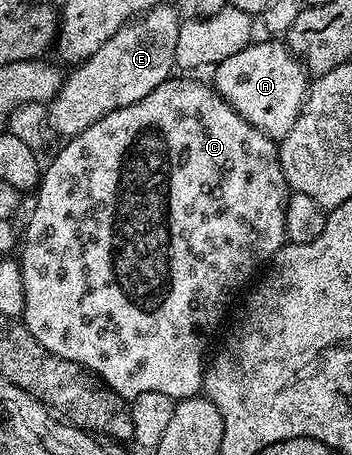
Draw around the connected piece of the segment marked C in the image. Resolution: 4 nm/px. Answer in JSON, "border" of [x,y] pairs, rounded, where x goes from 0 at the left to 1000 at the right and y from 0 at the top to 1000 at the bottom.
{"border":[[[474,176],[440,191],[429,209],[406,209],[406,218],[293,253],[224,297],[193,303],[176,316],[185,321],[153,341],[151,356],[125,365],[99,418],[105,444],[71,495],[71,532],[63,527],[54,538],[74,721],[125,767],[230,802],[256,822],[278,820],[301,848],[358,877],[384,877],[409,864],[460,864],[494,877],[563,870],[582,844],[594,747],[614,736],[651,668],[685,633],[693,637],[733,607],[744,585],[815,536],[815,409],[778,303],[702,270],[614,193],[585,187],[560,178]]]}

